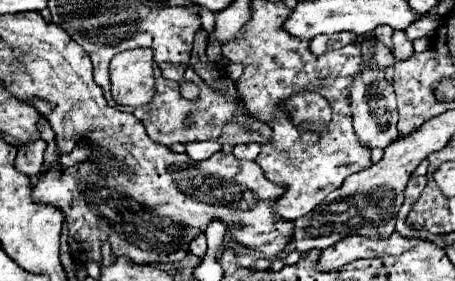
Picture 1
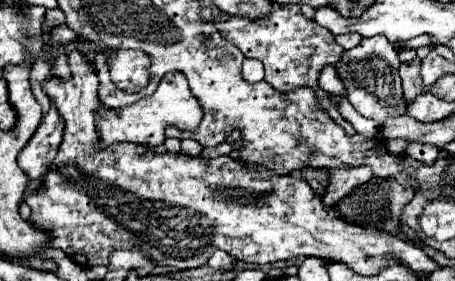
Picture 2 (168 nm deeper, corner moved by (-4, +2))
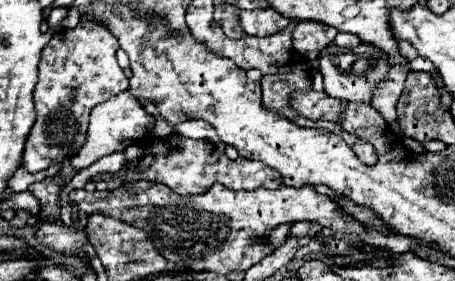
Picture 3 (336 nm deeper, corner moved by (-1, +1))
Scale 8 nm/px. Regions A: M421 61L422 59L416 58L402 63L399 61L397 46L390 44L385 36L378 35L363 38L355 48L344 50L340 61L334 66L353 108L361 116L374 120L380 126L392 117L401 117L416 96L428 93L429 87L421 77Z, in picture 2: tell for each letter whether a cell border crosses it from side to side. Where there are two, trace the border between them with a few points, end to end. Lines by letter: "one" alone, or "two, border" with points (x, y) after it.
A: two, border (402, 63), (399, 66), (398, 73), (401, 79), (402, 96), (407, 105)

